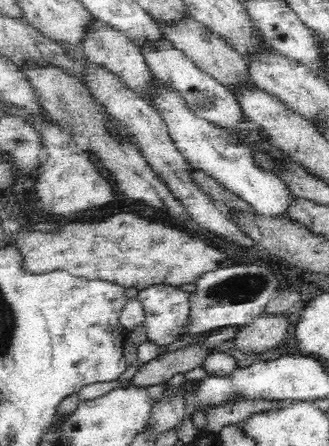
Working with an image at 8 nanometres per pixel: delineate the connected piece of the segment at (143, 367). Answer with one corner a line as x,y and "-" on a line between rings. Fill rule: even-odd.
197,343
164,351
155,359
142,363
133,378
128,380
129,386
146,389
152,385
166,385
172,376
196,368
206,357
206,349

